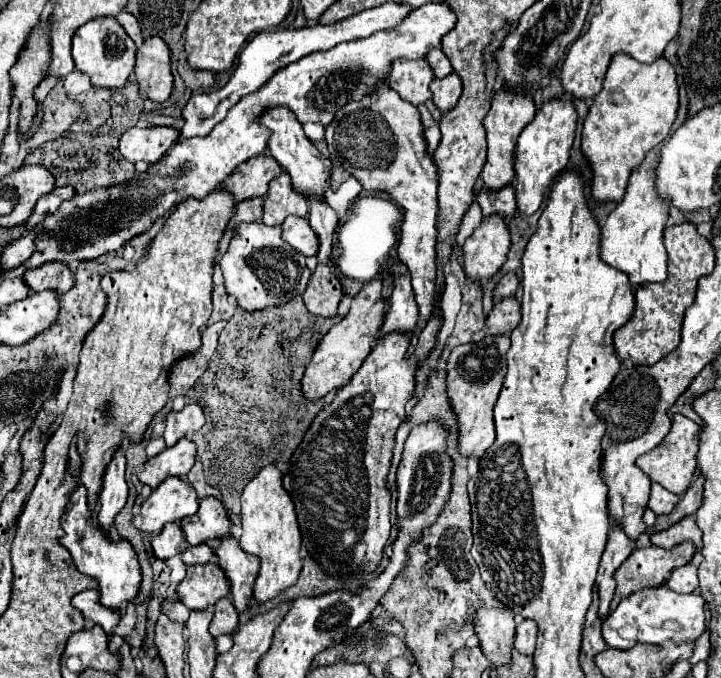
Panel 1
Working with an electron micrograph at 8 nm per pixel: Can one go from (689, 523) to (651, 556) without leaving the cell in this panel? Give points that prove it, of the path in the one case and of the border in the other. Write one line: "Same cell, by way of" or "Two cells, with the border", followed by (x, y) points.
Two cells, with the border (653, 544), (664, 549), (673, 549), (674, 547), (676, 547), (676, 545), (680, 545), (680, 543), (694, 542), (695, 555), (693, 556), (690, 563)

